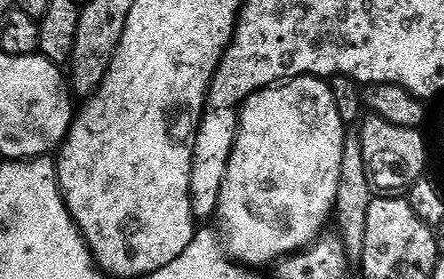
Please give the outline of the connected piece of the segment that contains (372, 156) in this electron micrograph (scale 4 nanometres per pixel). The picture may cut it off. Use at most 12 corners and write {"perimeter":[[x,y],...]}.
{"perimeter":[[362,117],[368,182],[398,197],[427,168],[420,129]]}

